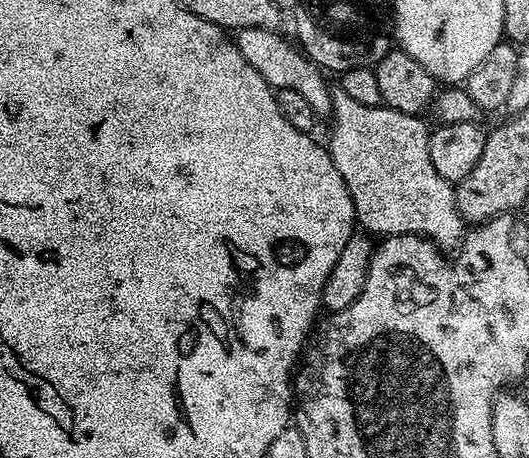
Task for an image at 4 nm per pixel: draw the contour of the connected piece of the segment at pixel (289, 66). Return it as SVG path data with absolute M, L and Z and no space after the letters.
M247 27L238 29L235 33L235 40L243 59L263 75L263 79L274 90L291 89L299 91L299 95L307 98L307 103L317 112L318 118L325 119L333 111L333 93L329 85L324 81L322 70L310 61L300 48L292 40L289 41L277 29L264 29L263 27Z

